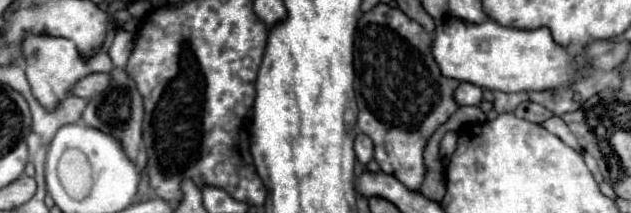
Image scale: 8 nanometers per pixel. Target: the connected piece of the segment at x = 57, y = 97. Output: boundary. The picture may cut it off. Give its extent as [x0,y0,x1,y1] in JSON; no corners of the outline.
[24,35,114,111]

